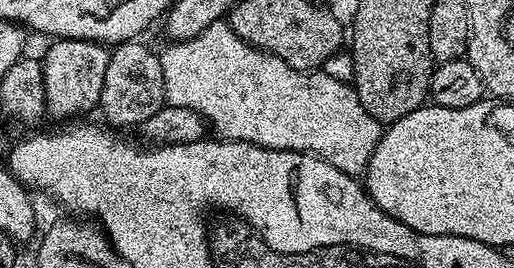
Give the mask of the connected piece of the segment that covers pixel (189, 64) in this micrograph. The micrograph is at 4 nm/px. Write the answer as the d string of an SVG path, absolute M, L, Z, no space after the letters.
M227 22L206 26L206 30L192 40L182 40L168 47L172 48L159 53L165 101L194 110L204 117L219 139L237 140L287 152L310 152L348 176L359 177L368 167L368 159L380 141L382 125L379 120L366 114L366 106L362 106L356 95L340 96L346 90L343 83L328 77L321 70L299 72L286 66L282 58L263 52L238 38Z

